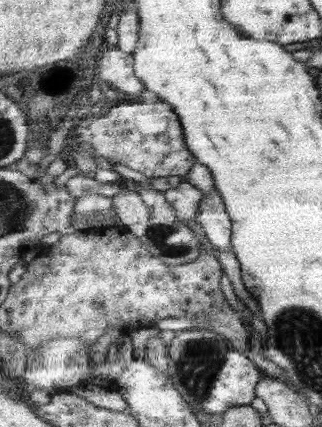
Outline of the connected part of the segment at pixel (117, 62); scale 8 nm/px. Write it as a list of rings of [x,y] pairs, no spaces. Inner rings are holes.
[[[118,44],[104,51],[100,59],[101,80],[111,84],[112,88],[130,95],[146,96],[146,84],[138,77],[136,58],[132,53],[121,51]]]

